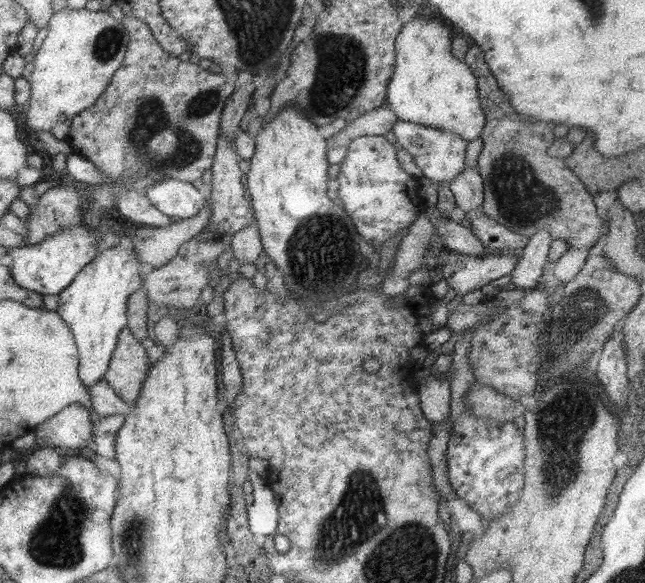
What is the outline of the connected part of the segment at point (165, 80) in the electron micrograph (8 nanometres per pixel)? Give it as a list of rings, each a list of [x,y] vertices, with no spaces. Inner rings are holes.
[[[124,15],[122,24],[129,35],[125,60],[98,101],[72,118],[66,139],[74,155],[88,160],[104,175],[102,186],[82,185],[86,195],[82,225],[94,234],[100,233],[94,229],[100,226],[100,219],[116,206],[116,195],[120,189],[118,185],[130,185],[132,189],[142,191],[156,182],[168,179],[192,183],[202,178],[205,170],[212,168],[223,108],[235,92],[239,78],[238,72],[224,71],[215,74],[202,69],[199,64],[182,62],[177,57],[172,57],[160,47],[150,28],[136,18]]]

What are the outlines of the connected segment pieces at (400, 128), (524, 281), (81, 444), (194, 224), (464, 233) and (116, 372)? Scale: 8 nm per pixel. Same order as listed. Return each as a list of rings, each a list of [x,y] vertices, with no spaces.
[[[398,120],[391,130],[397,138],[398,147],[401,150],[406,149],[414,158],[418,168],[421,168],[423,176],[430,178],[433,182],[449,183],[466,166],[467,142],[460,135],[452,133],[452,131],[434,129],[434,127],[405,120]]]
[[[546,230],[538,231],[529,238],[527,245],[519,250],[518,264],[510,272],[512,279],[509,287],[526,291],[540,287],[542,272],[547,264],[552,241],[552,235]]]
[[[74,403],[62,409],[51,419],[45,420],[35,427],[34,433],[28,440],[38,446],[59,446],[62,452],[66,449],[84,450],[84,447],[92,446],[94,426],[90,418],[89,410],[82,404]]]
[[[207,200],[202,211],[196,216],[187,218],[170,226],[138,226],[132,231],[130,243],[136,251],[140,262],[151,264],[154,268],[166,266],[179,252],[182,244],[193,243],[193,238],[206,229],[212,216],[212,207]]]
[[[444,219],[435,228],[435,238],[442,238],[447,250],[456,251],[470,256],[482,256],[485,245],[473,235],[471,229],[456,223],[452,219]]]
[[[126,326],[118,335],[104,379],[124,402],[133,406],[138,401],[151,363],[147,350]]]

